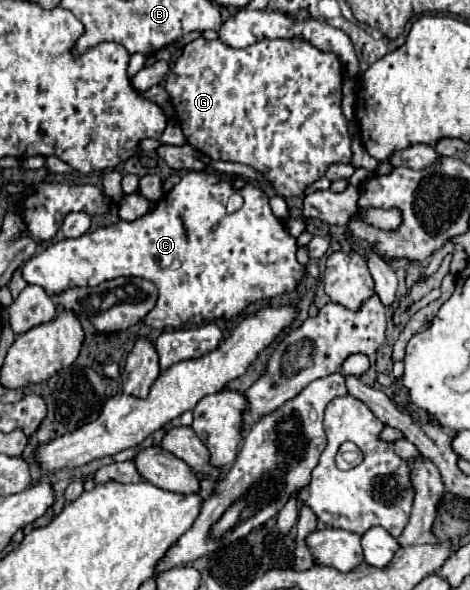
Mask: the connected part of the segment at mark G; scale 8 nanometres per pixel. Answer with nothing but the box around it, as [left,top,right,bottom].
[165,37,351,199]

